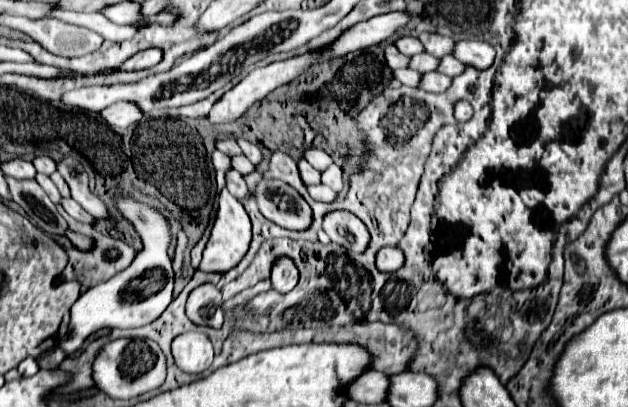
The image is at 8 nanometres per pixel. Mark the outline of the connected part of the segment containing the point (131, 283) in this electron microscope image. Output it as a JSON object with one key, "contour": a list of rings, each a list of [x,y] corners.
{"contour":[[[117,190],[113,198],[115,210],[129,220],[129,224],[135,228],[135,232],[141,236],[143,248],[137,252],[135,260],[109,278],[107,282],[101,282],[89,290],[85,290],[77,302],[71,306],[71,324],[67,336],[61,340],[61,348],[65,354],[73,354],[81,348],[85,338],[101,328],[139,328],[151,320],[155,320],[171,302],[173,298],[173,268],[171,258],[167,254],[171,244],[171,224],[163,210],[155,208],[153,204],[139,202],[131,198],[129,194],[123,194]]]}

